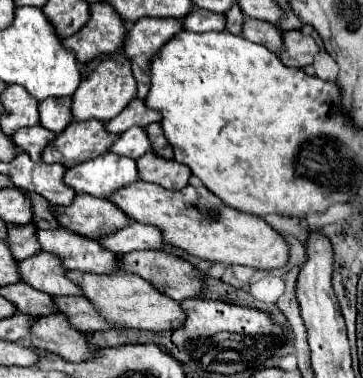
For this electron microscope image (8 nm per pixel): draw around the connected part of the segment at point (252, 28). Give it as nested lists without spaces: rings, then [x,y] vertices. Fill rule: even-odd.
[[[245,19],[245,25],[243,25],[245,39],[259,43],[273,53],[281,51],[281,33],[283,31],[279,27],[273,27],[271,23],[259,21],[259,19]]]

